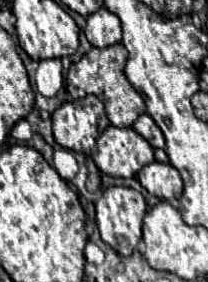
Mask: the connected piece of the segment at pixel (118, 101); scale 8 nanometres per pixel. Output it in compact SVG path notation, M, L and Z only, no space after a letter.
M114 44L114 46L102 48L102 50L92 48L88 54L82 56L80 62L74 62L70 66L68 78L66 78L66 88L74 100L94 94L98 100L102 100L110 124L118 126L118 128L130 128L138 120L138 116L142 116L146 112L144 98L132 88L132 84L124 76L126 58L128 58L128 50L122 44Z

